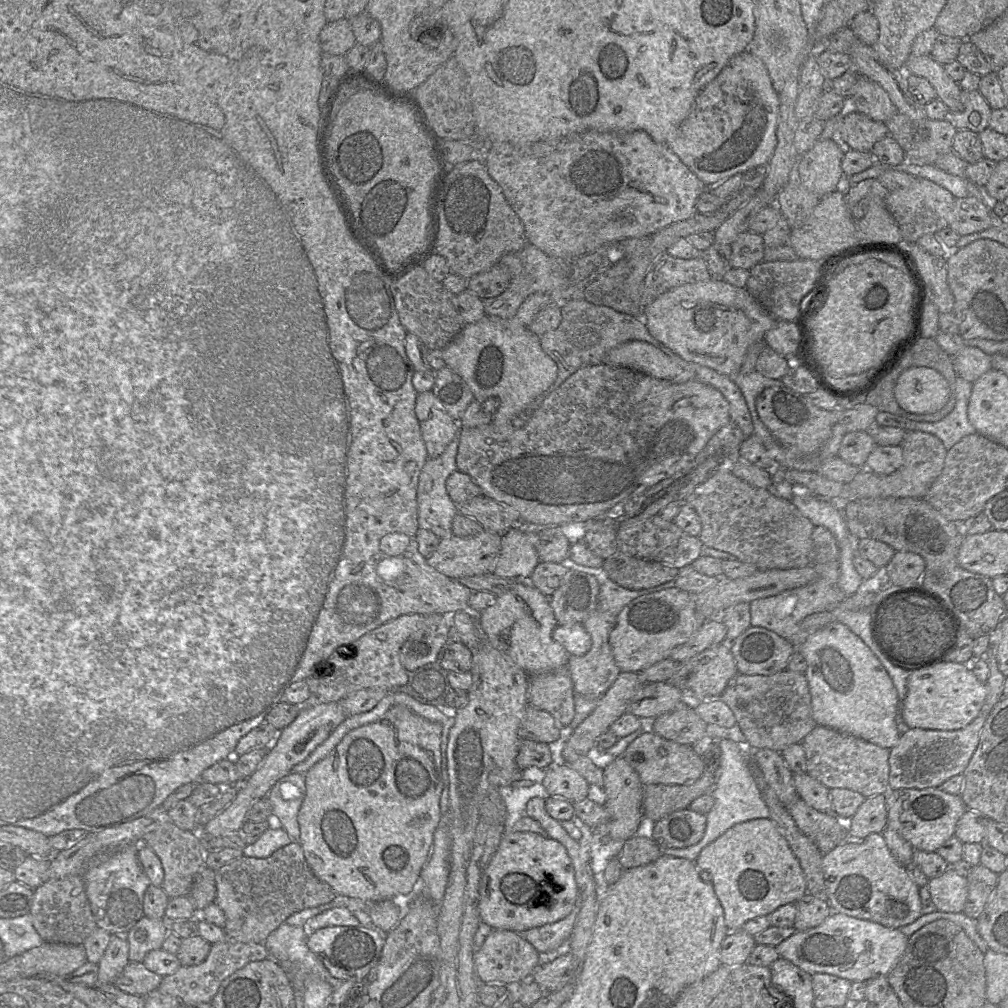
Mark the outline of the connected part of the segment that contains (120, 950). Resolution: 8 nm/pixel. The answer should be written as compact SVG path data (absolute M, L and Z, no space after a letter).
M112 935L107 949L98 963L95 985L112 984L129 963L128 942L124 936Z

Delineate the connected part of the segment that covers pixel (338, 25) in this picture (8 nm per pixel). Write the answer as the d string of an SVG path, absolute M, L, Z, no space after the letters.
M346 17L328 22L319 37L323 54L346 55L356 45L350 20Z

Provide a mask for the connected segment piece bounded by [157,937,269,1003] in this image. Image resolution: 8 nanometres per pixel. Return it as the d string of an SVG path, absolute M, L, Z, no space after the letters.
M225 937L211 944L206 959L197 966L180 967L175 973L163 977L158 991L172 995L184 1003L210 1003L222 982L248 963L267 959L269 953L264 944L242 943Z

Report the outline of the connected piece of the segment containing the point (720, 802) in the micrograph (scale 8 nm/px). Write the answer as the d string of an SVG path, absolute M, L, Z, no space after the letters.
M729 739L716 742L719 742L721 749L721 760L711 791L714 797L714 806L706 814L704 836L697 844L686 848L661 848L661 855L684 858L695 862L702 849L734 825L757 818L770 818L769 808L763 800L761 788L757 784L757 769L752 763L753 750L748 745L740 745Z

